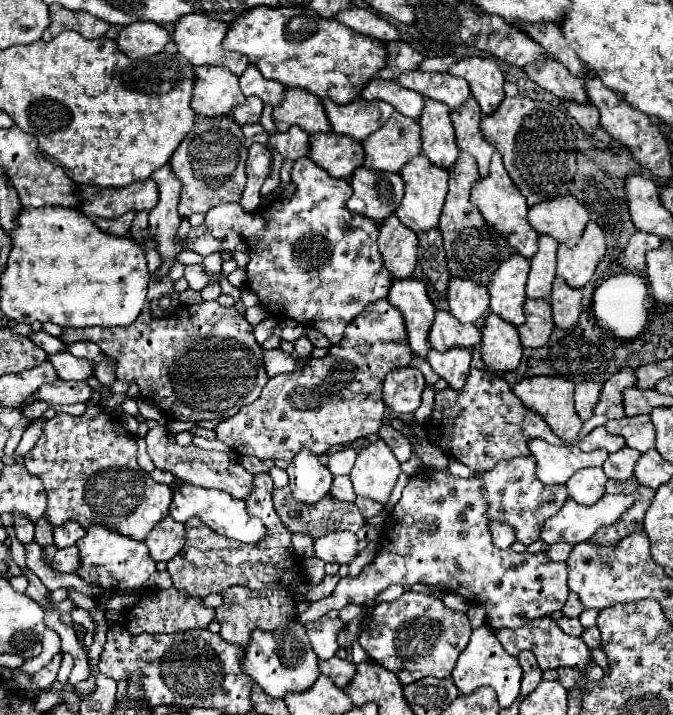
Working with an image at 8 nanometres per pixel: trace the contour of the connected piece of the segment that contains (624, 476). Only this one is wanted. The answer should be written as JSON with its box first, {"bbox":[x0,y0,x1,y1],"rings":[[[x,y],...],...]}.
{"bbox":[602,447,640,481],"rings":[[[624,447],[616,453],[610,453],[610,459],[606,461],[606,465],[602,469],[610,479],[628,481],[634,475],[634,465],[636,465],[638,457],[640,457],[640,451]]]}

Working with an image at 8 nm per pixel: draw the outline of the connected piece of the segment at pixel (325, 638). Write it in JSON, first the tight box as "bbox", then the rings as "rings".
{"bbox":[306,617,344,661],"rings":[[[320,617],[318,621],[312,621],[312,623],[306,625],[310,645],[312,645],[312,649],[314,649],[314,653],[318,655],[320,661],[326,661],[326,659],[336,655],[336,651],[338,651],[336,633],[342,627],[344,627],[344,623],[338,617],[336,619]]]}

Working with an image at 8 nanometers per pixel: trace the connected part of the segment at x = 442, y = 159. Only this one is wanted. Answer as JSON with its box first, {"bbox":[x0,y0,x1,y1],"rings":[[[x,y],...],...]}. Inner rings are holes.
{"bbox":[418,101,460,171],"rings":[[[426,101],[424,113],[418,123],[422,125],[424,155],[438,167],[450,171],[456,165],[460,149],[454,139],[454,127],[450,121],[450,109],[438,101]]]}

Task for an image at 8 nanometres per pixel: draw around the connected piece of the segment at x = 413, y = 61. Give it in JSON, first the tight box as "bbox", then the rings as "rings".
{"bbox":[378,41,424,79],"rings":[[[392,41],[386,45],[386,49],[388,49],[388,61],[386,67],[378,73],[378,77],[382,79],[398,79],[400,73],[416,71],[418,65],[424,61],[424,55],[412,49],[404,41]]]}

